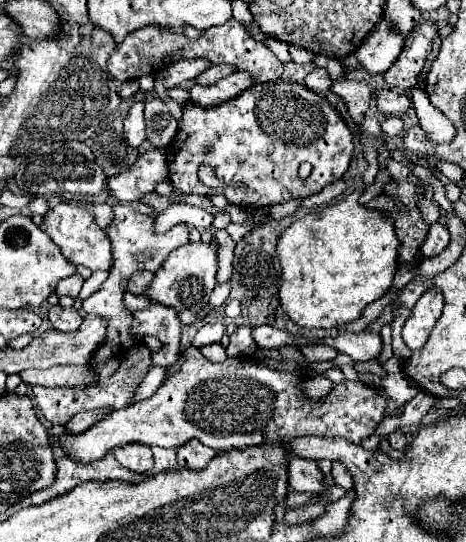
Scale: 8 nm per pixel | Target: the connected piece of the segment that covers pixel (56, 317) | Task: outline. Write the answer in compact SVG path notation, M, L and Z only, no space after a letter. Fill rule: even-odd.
M60 305L50 307L48 317L50 317L52 327L58 331L74 331L82 325L82 317L74 307L68 307L68 309L62 309Z

